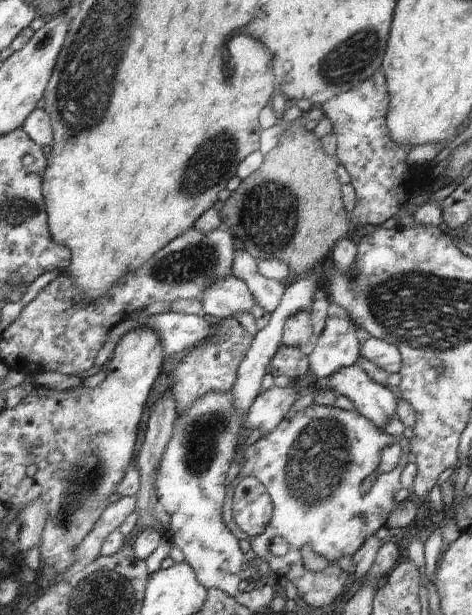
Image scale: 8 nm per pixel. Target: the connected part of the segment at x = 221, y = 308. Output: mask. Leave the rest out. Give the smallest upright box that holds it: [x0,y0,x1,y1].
[200,277,254,319]

